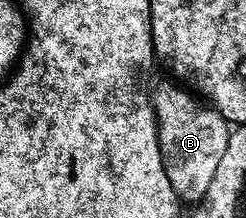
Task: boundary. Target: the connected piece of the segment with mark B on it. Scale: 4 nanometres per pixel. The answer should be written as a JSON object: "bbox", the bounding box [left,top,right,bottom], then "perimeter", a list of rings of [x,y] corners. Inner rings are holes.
{"bbox":[150,82,229,199],"perimeter":[[[159,82],[155,90],[150,91],[151,107],[159,129],[161,160],[165,164],[165,176],[169,176],[169,184],[173,184],[180,199],[202,199],[225,152],[229,123],[206,101],[175,82]]]}

